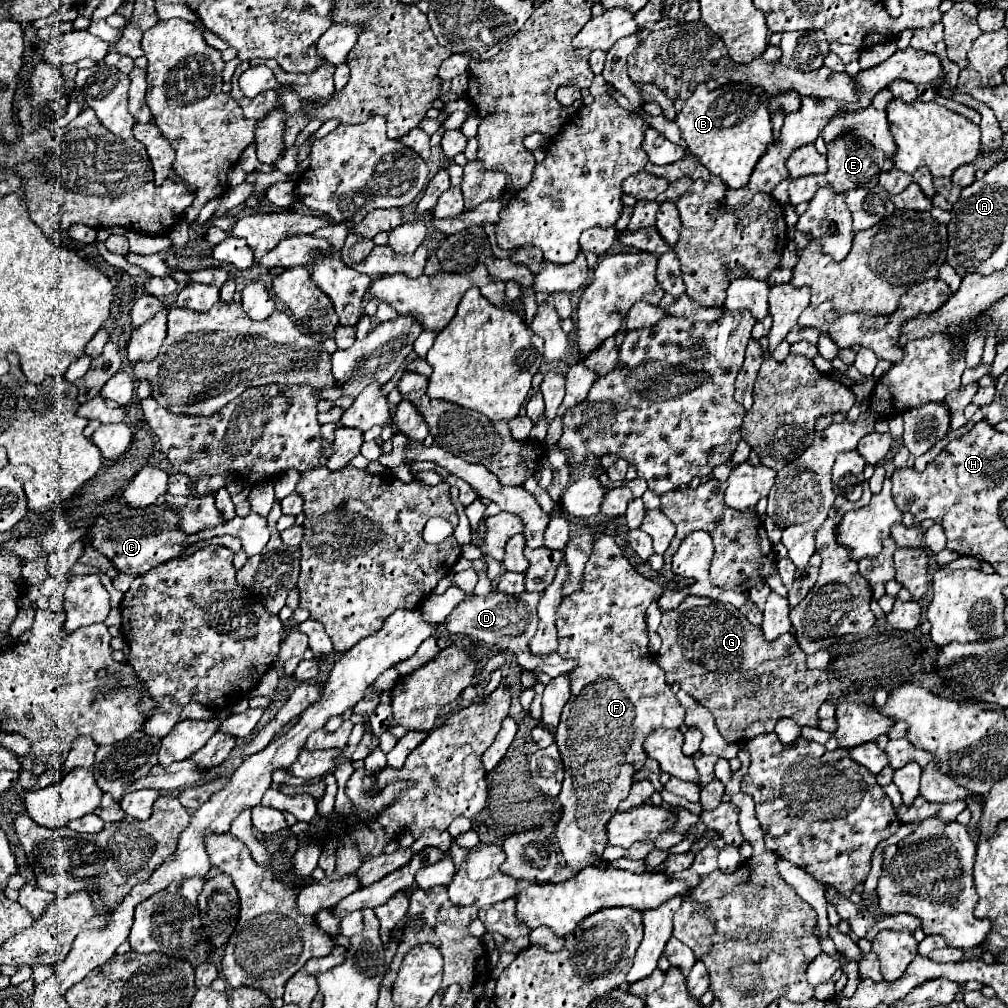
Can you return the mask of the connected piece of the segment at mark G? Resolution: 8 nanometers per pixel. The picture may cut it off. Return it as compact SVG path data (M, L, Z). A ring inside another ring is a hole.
M693 595L685 597L679 609L663 613L657 633L663 639L663 645L657 653L657 663L667 673L667 681L679 683L685 693L713 713L717 729L725 741L749 741L761 733L771 733L777 719L781 718L792 718L799 725L818 726L817 712L829 695L827 673L821 669L799 671L801 659L805 659L805 655L791 633L785 633L775 641L763 641L759 627L751 625L733 605Z

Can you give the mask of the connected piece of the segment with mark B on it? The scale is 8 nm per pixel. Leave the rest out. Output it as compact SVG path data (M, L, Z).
M747 83L723 85L715 91L707 91L705 85L699 85L677 115L677 125L689 153L695 155L711 175L721 177L729 189L747 185L755 163L765 153L767 145L773 143L767 93L761 87L749 87Z

